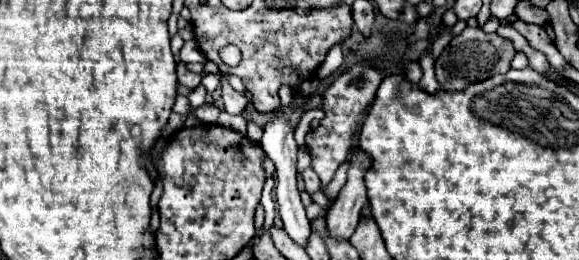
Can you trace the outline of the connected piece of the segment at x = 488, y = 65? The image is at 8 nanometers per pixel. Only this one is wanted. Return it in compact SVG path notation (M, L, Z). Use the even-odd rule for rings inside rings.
M464 28L464 32L450 42L452 54L442 54L436 60L436 80L446 90L464 90L474 82L482 82L494 74L506 74L510 62L516 54L510 40L500 38L498 34L486 34L482 28Z

